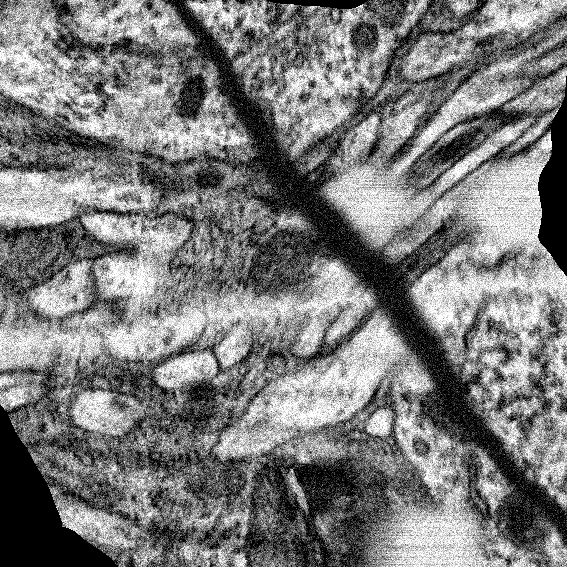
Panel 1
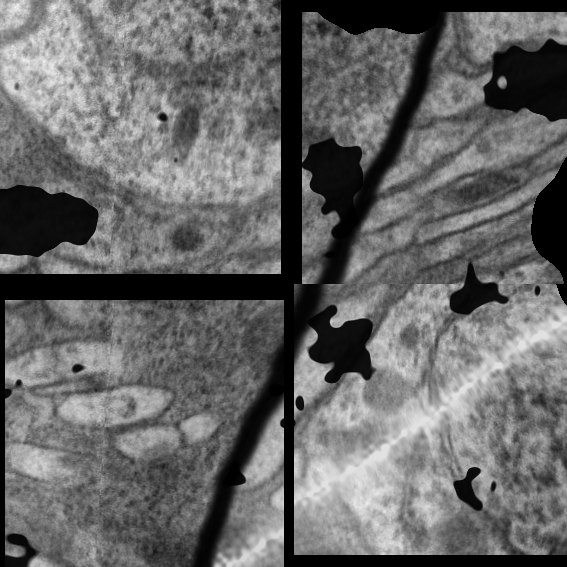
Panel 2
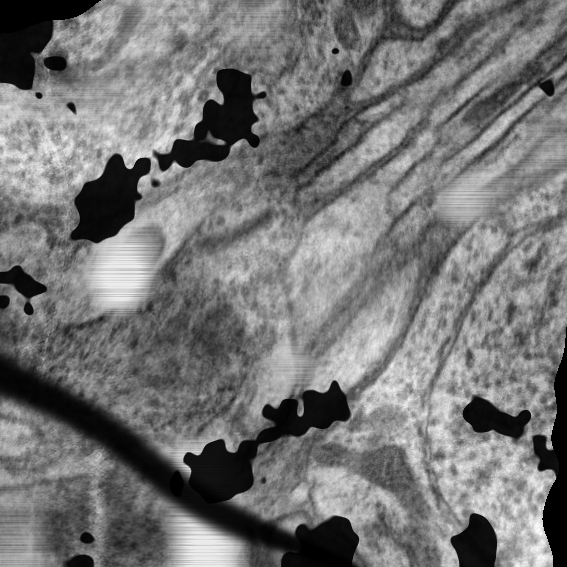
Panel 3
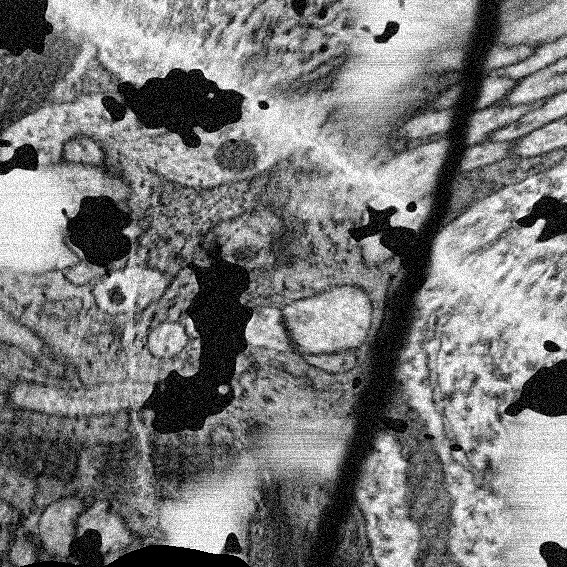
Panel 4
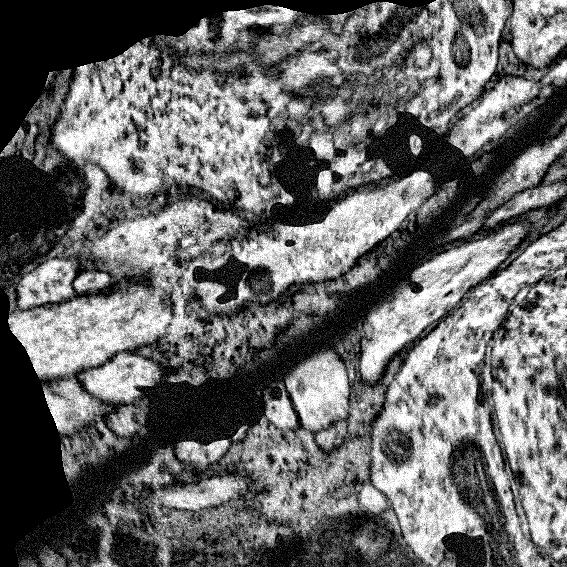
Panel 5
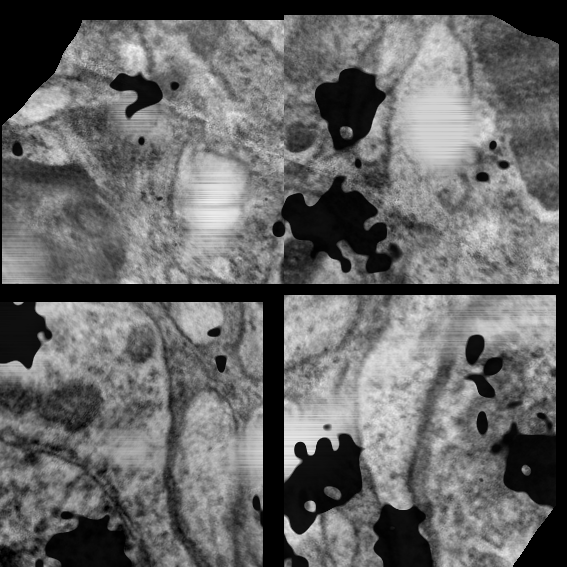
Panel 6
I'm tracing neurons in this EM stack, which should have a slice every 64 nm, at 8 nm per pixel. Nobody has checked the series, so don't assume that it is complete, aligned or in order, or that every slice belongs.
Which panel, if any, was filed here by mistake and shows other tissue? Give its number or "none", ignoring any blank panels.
none

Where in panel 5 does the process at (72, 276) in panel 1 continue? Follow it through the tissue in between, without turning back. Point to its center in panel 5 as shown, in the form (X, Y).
(65, 407)

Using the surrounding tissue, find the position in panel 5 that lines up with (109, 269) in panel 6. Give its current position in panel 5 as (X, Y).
(368, 528)

